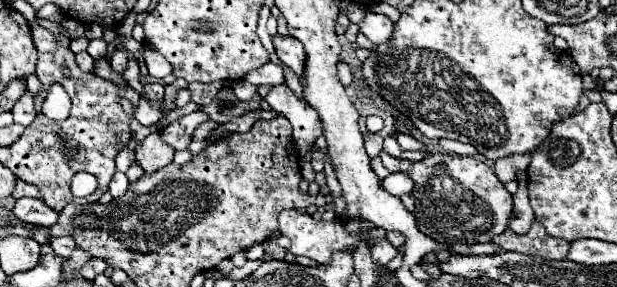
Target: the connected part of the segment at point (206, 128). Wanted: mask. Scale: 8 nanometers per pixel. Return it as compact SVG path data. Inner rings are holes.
M206 121L201 124L192 135L192 141L203 141L206 139L212 131L214 131L218 127L218 124L213 121Z

